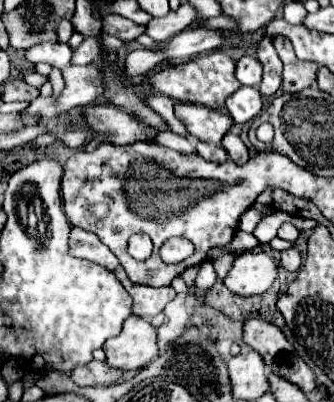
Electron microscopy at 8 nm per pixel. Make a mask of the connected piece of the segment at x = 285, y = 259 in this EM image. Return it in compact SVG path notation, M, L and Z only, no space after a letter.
M289 248L281 252L281 266L289 272L295 272L301 266L301 254L297 248Z

